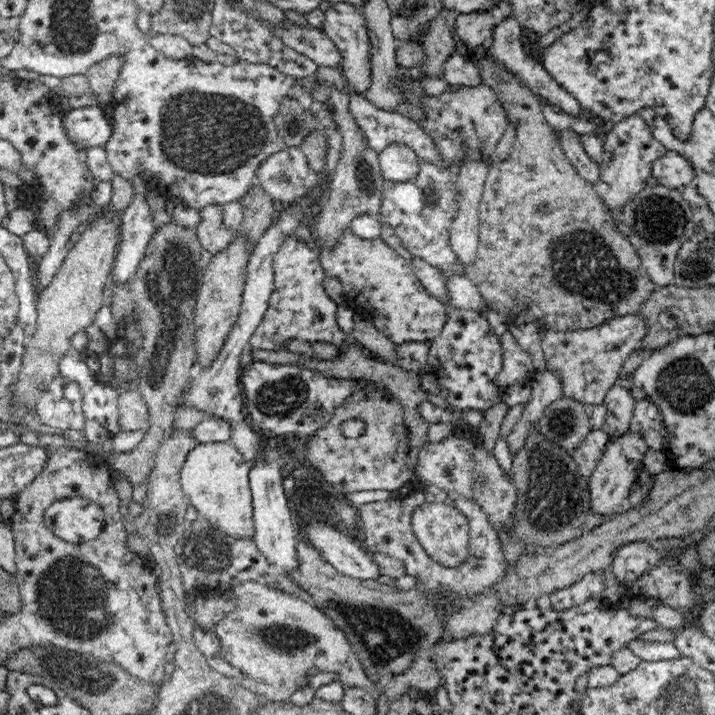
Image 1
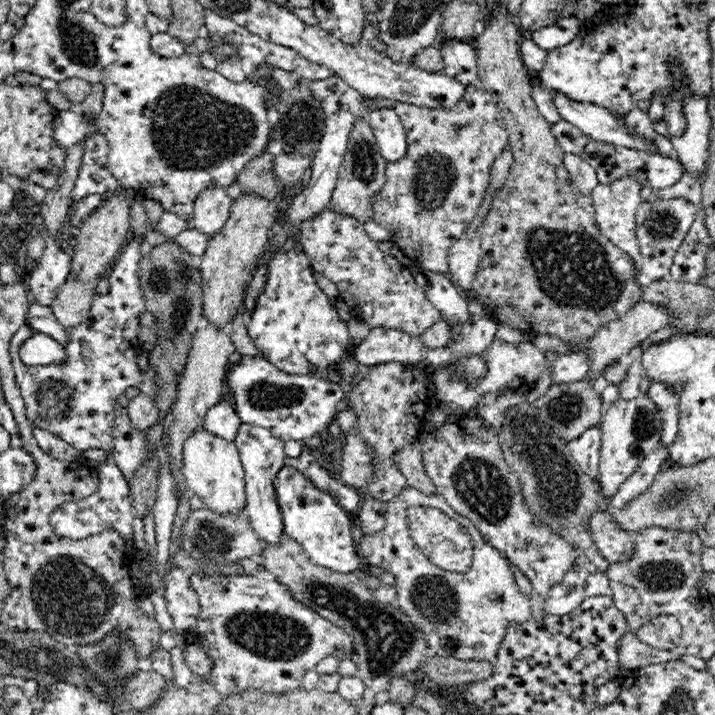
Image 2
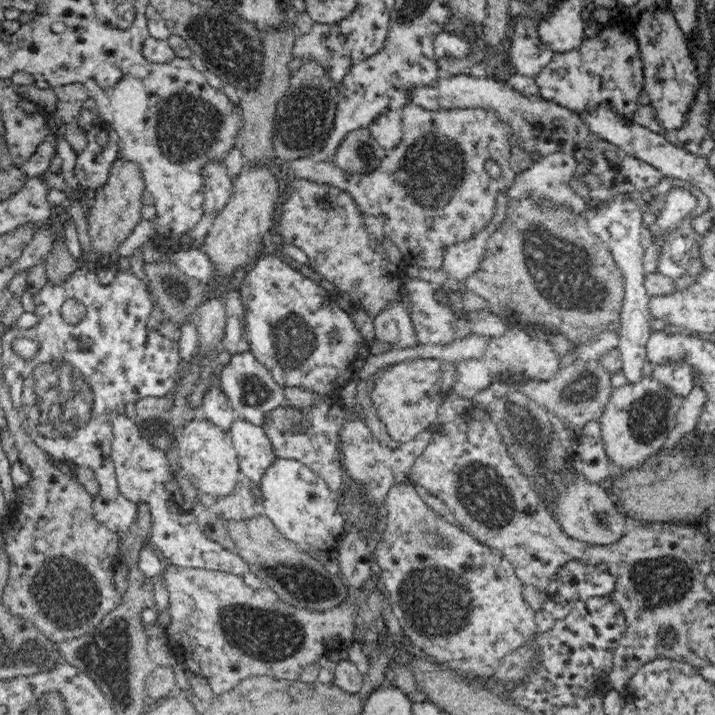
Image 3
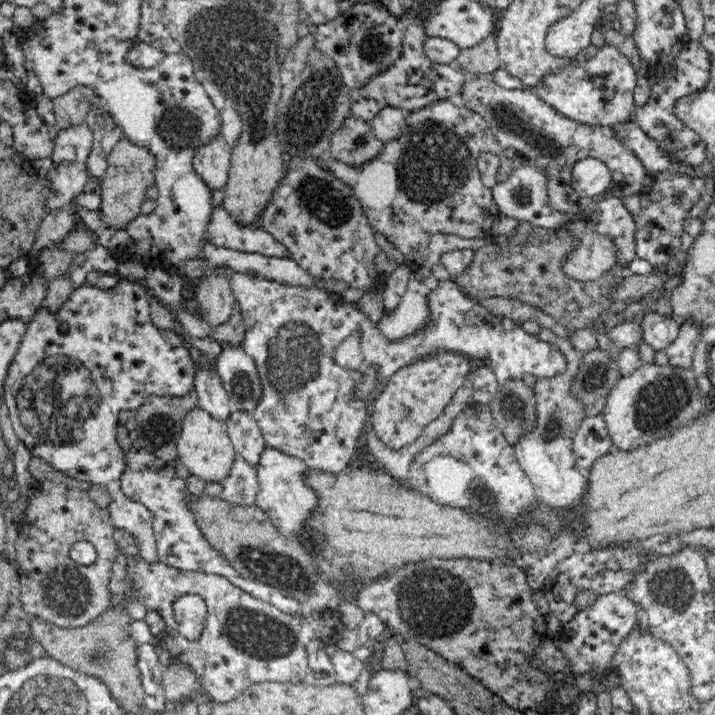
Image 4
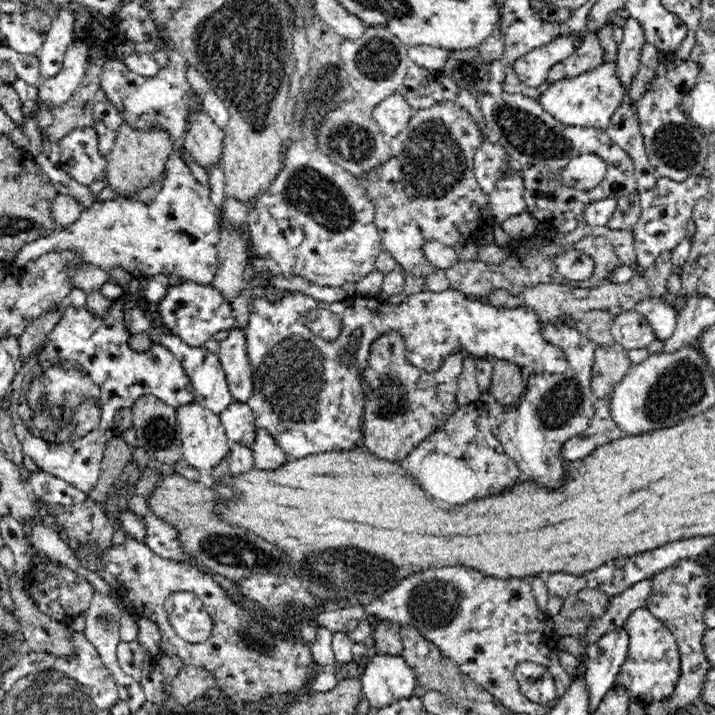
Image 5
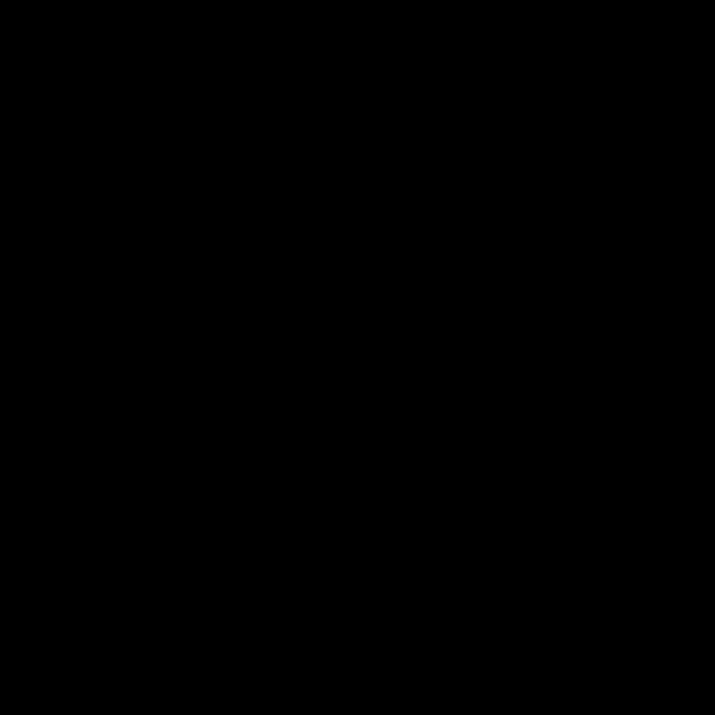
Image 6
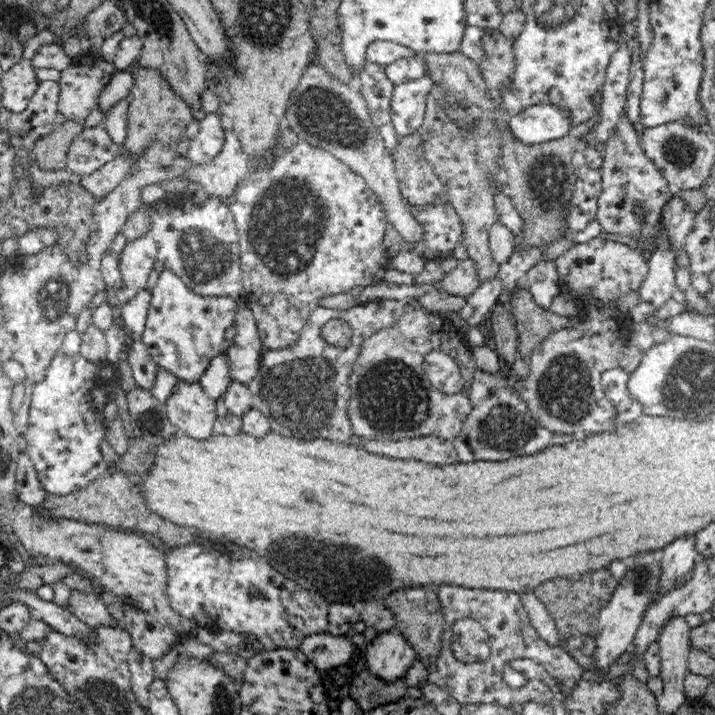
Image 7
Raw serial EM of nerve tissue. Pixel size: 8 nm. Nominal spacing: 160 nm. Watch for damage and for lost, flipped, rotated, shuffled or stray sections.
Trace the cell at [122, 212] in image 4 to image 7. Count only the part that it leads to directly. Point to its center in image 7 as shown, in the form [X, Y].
[156, 116]

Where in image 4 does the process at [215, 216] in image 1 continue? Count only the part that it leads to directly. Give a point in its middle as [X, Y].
[212, 162]

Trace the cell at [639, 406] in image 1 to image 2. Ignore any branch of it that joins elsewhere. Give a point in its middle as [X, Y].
[663, 398]

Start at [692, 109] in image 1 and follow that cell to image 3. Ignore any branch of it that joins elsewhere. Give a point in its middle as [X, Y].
[608, 70]

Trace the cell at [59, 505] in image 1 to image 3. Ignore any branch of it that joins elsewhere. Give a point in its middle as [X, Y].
[69, 395]

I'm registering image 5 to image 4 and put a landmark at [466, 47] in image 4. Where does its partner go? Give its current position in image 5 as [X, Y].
[466, 47]

